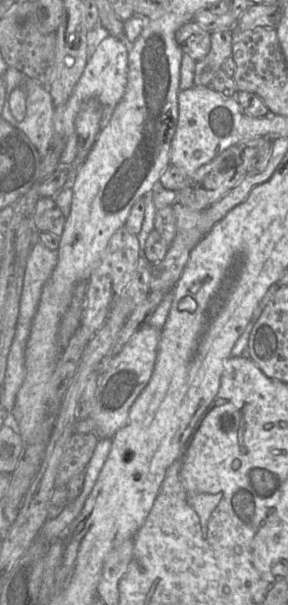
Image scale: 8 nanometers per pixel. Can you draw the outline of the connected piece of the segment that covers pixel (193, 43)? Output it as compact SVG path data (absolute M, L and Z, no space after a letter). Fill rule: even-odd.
M191 21L175 32L175 40L182 52L195 61L203 59L211 47L211 33Z

